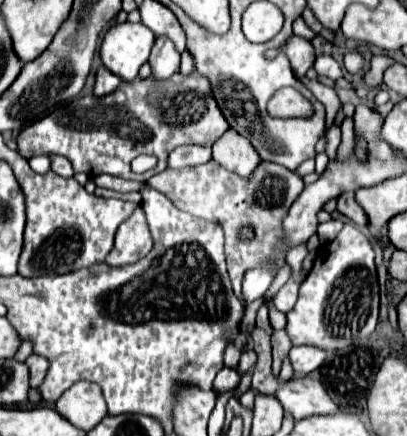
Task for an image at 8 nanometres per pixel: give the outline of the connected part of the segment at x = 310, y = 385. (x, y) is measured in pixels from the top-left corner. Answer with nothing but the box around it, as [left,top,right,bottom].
[276,376,336,420]

